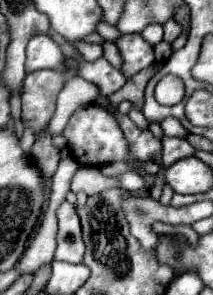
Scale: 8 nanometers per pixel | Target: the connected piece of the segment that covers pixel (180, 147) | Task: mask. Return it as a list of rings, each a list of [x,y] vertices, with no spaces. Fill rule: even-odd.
[[[164,136],[164,140],[162,140],[162,148],[164,148],[162,150],[162,164],[164,166],[170,166],[178,158],[192,156],[196,152],[194,146],[188,140],[184,140],[184,138],[168,138],[168,136]]]

